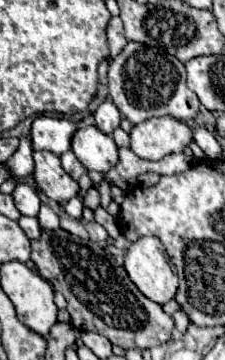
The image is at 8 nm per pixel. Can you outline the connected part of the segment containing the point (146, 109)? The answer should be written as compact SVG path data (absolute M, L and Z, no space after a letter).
M129 42L121 50L121 54L109 64L107 78L107 96L117 106L121 116L133 124L141 124L155 116L173 116L177 120L189 122L199 114L197 94L187 88L183 62L157 48Z

